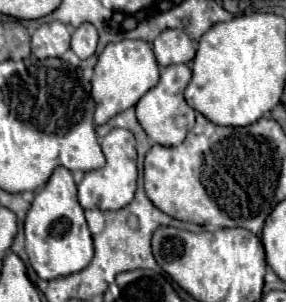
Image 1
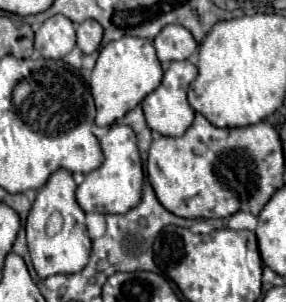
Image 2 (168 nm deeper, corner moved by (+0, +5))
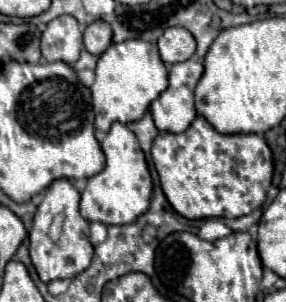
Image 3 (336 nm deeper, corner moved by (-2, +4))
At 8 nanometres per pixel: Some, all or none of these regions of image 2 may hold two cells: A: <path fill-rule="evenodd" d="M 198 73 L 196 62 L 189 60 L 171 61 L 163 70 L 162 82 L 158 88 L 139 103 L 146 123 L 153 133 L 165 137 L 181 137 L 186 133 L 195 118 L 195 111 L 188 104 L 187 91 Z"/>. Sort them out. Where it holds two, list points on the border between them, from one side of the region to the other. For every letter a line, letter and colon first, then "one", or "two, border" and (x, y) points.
A: one

